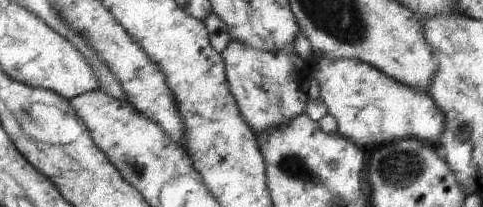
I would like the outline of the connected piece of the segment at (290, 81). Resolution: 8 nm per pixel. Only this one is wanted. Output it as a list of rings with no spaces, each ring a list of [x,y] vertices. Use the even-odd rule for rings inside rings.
[[[229,40],[219,54],[236,107],[254,135],[278,127],[280,123],[288,123],[303,113],[309,82],[307,65],[293,49],[257,50],[245,43]]]

